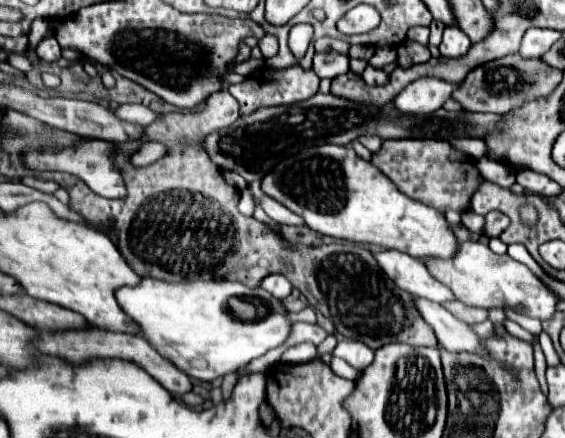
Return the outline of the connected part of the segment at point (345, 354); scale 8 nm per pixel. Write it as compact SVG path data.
M339 342L331 356L347 360L357 370L365 370L373 362L373 350L361 342Z

